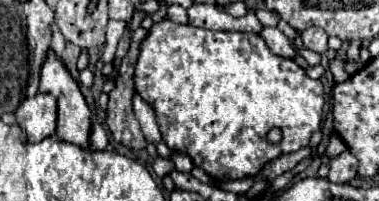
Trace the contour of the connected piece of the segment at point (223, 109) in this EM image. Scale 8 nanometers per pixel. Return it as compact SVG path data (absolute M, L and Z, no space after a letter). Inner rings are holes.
M166 18L154 24L142 40L134 84L142 100L154 108L166 146L172 152L190 154L194 166L220 182L256 176L264 164L280 154L290 154L308 146L312 132L316 132L322 122L322 82L308 78L294 60L272 54L258 34L214 32L190 24L182 26ZM278 126L282 130L282 140L270 144L266 136Z

